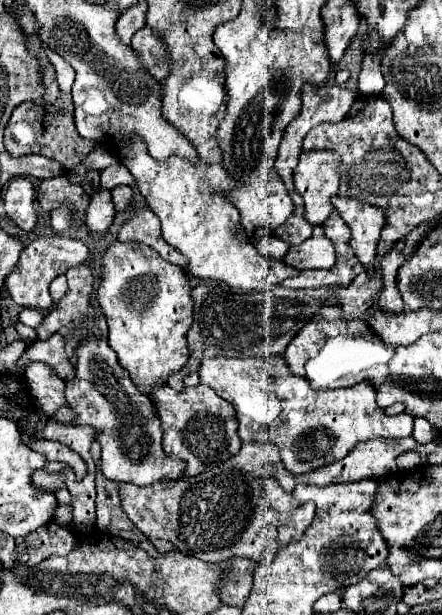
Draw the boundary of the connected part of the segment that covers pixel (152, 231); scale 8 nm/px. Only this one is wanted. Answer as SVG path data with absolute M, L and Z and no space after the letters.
M148 207L134 209L134 217L130 221L126 221L126 225L120 229L118 241L146 243L146 245L154 247L166 261L170 261L178 267L184 267L184 255L180 255L178 251L172 251L172 247L168 247L168 243L164 241L162 233L160 233L160 221Z

